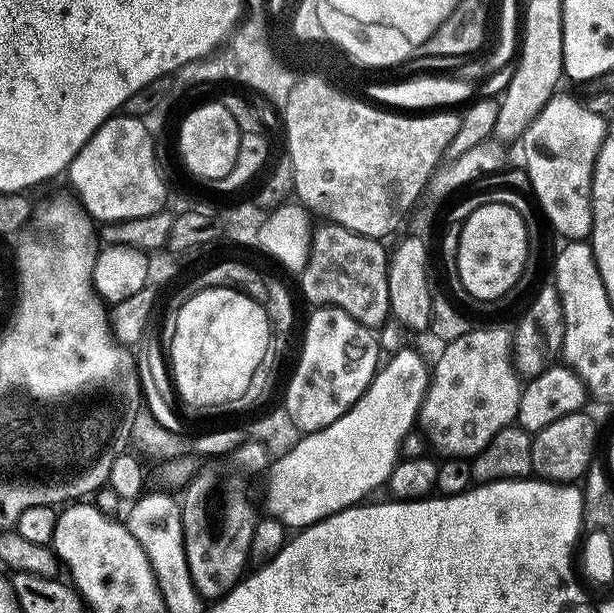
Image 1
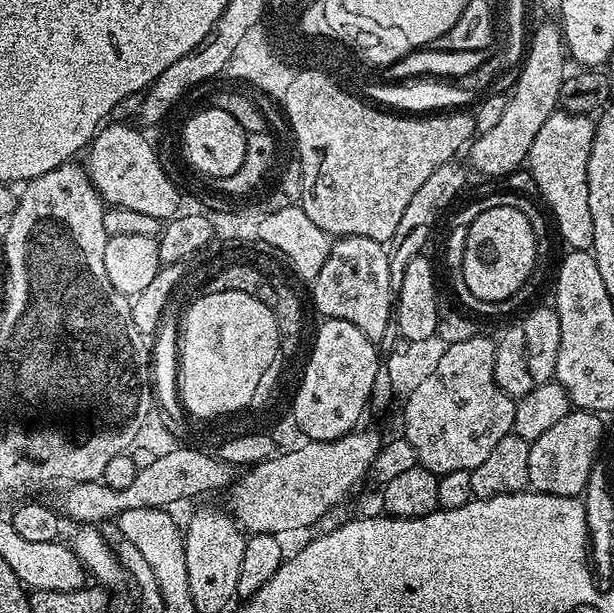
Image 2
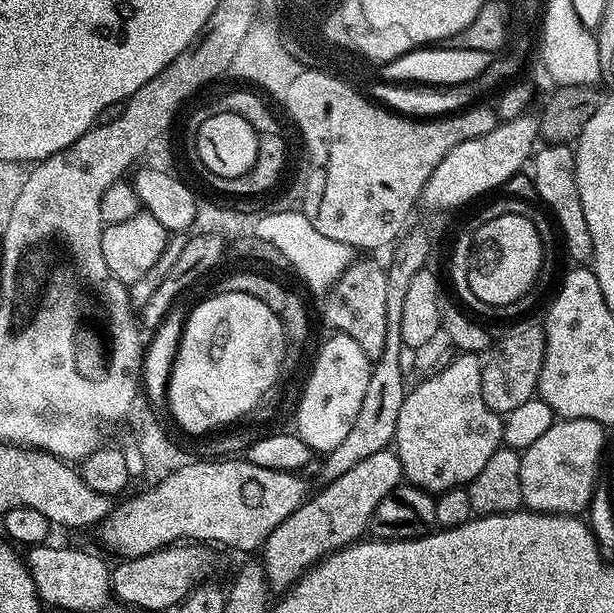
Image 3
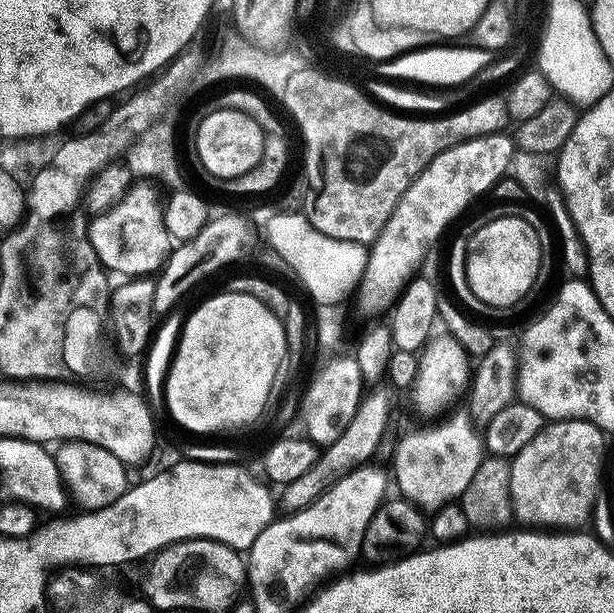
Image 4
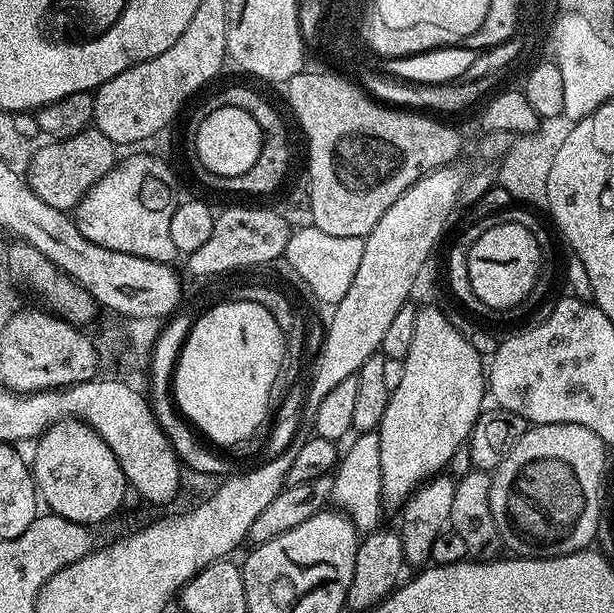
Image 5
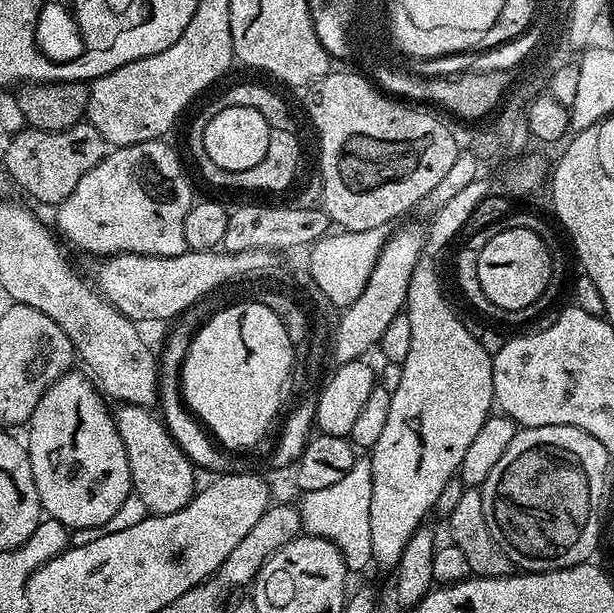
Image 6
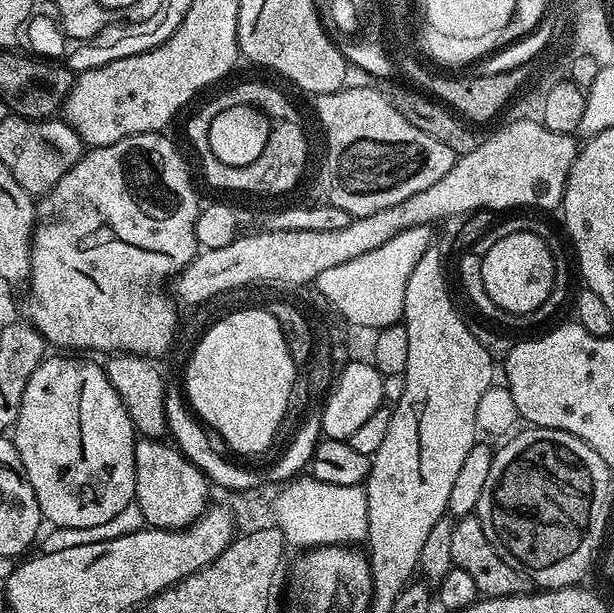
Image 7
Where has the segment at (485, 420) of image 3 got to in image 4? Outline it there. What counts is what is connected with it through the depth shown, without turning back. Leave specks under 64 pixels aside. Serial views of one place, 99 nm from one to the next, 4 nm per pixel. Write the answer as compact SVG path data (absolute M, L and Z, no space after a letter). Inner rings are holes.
M466 414L454 416L450 420L441 421L434 428L426 428L418 432L412 432L401 438L396 444L396 453L392 456L391 475L394 477L394 488L399 495L408 500L425 513L433 514L447 504L455 504L464 495L466 486L474 479L478 466L486 458L486 449L477 425Z

